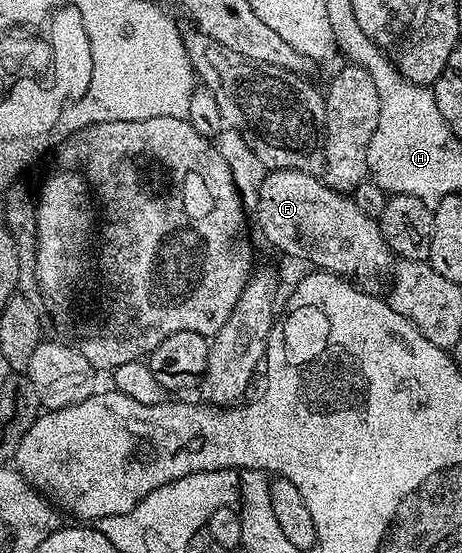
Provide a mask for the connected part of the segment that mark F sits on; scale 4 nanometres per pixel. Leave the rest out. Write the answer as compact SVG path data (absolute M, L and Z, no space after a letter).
M285 168L265 171L254 212L256 224L260 227L265 242L273 244L278 251L285 252L296 260L309 260L313 269L323 270L340 278L353 276L356 279L353 280L355 287L368 294L380 294L380 291L383 293L389 287L394 276L394 253L388 249L379 223L366 218L366 214L358 210L351 195L335 192L319 175Z

